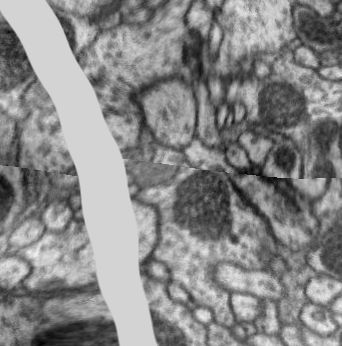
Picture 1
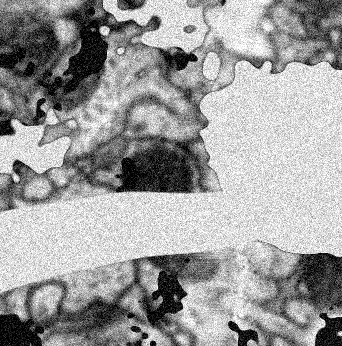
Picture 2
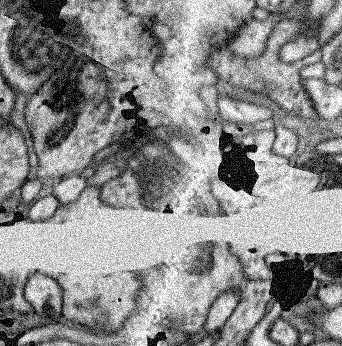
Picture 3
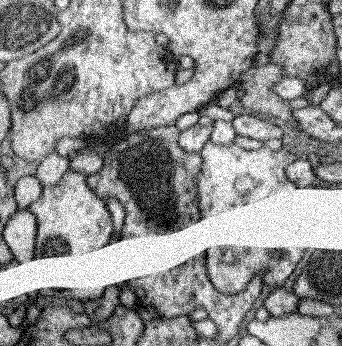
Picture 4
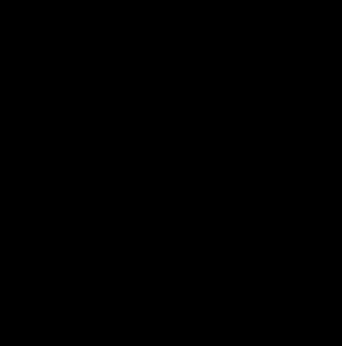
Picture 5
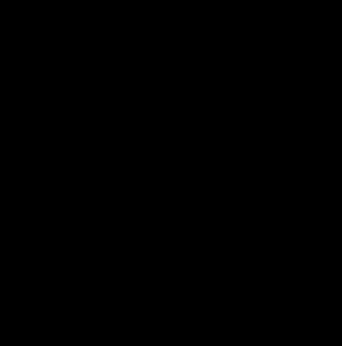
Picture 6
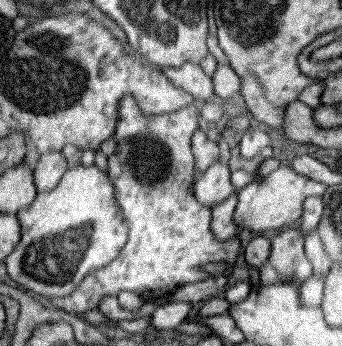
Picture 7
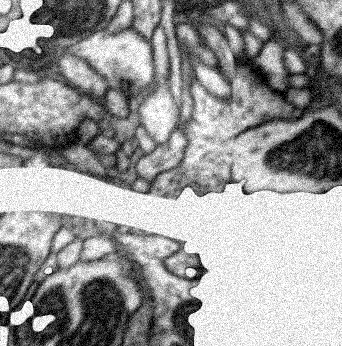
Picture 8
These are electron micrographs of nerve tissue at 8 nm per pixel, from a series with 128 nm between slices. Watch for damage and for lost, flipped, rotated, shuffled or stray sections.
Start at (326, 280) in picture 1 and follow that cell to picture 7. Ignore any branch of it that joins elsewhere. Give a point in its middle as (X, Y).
(257, 254)

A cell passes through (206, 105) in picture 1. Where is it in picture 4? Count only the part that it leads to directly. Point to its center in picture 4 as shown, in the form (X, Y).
(82, 83)

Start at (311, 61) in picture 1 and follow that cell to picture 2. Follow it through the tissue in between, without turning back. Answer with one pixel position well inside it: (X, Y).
(291, 25)

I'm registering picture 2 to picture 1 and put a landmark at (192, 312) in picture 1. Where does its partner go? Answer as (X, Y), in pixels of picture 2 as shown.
(167, 337)

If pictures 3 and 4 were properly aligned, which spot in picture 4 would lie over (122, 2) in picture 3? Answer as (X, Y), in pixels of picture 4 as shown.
(141, 10)

